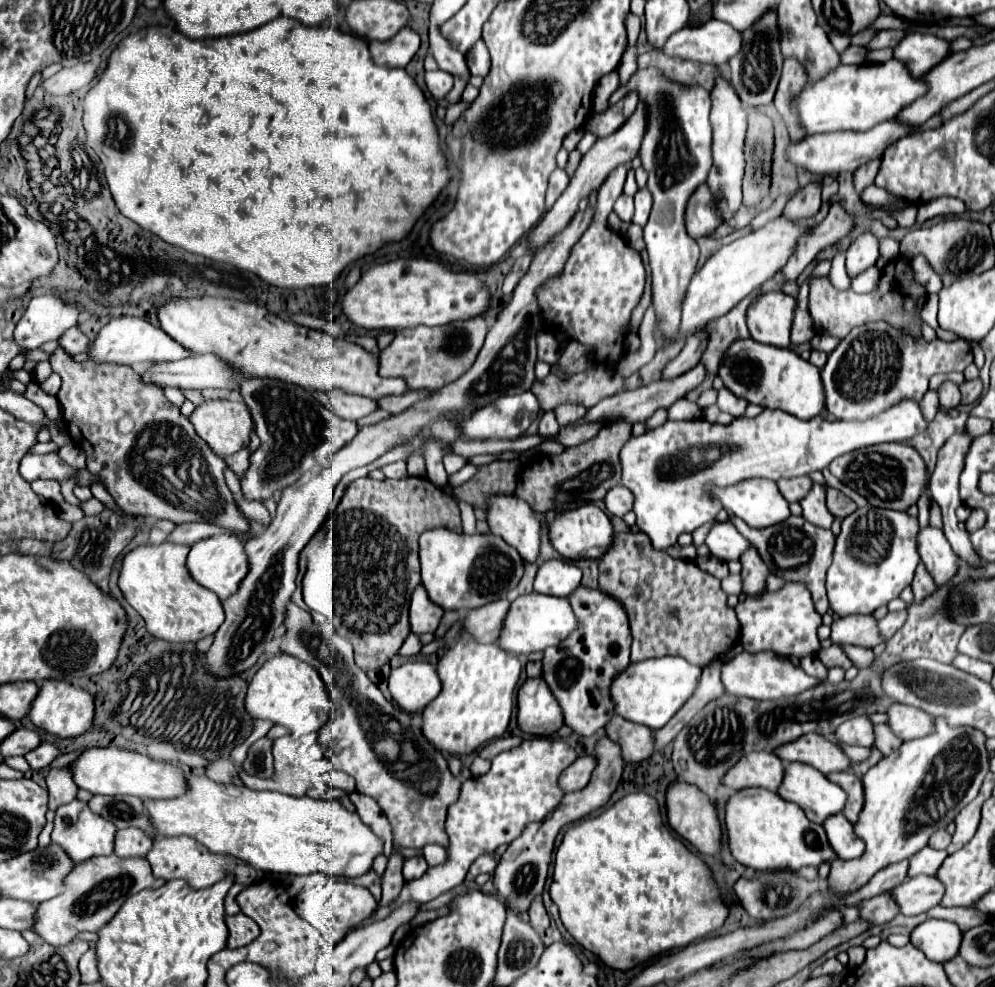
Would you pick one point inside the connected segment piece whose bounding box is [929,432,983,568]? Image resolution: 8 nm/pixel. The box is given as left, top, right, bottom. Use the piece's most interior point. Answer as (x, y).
(944, 488)

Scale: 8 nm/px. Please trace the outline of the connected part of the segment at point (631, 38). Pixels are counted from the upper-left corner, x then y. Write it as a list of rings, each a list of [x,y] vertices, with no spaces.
[[[633,12],[627,14],[627,20],[625,20],[625,28],[627,28],[627,48],[633,46],[637,42],[637,36],[639,36],[639,16],[635,16]]]

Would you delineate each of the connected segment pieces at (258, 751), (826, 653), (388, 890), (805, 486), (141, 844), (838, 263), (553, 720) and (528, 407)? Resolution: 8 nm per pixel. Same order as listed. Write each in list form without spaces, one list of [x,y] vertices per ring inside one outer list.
[[[269,736],[259,738],[257,742],[251,744],[245,762],[241,764],[241,768],[251,774],[251,776],[259,776],[259,778],[269,778],[273,774],[273,754],[271,754],[271,746],[273,740]]]
[[[833,644],[829,650],[821,650],[819,660],[821,660],[827,668],[839,666],[839,668],[847,670],[847,668],[851,668],[851,666],[853,666],[853,664],[851,664],[851,660],[847,658],[847,654],[845,654],[837,644]]]
[[[393,854],[389,858],[389,864],[387,864],[387,870],[381,878],[381,884],[383,884],[383,898],[379,904],[393,904],[395,896],[399,896],[403,884],[405,884],[405,878],[401,874],[401,866],[403,866],[403,858],[399,854]]]
[[[801,476],[801,478],[789,478],[789,480],[779,480],[777,486],[781,490],[781,494],[789,500],[789,502],[799,502],[803,500],[803,496],[807,496],[807,490],[811,490],[813,480],[809,476]]]
[[[125,828],[125,830],[117,830],[115,834],[113,852],[123,858],[129,858],[129,856],[145,858],[151,846],[153,846],[153,840],[145,832],[141,832],[139,828]]]
[[[837,254],[835,260],[831,262],[831,270],[827,274],[827,278],[831,278],[831,282],[839,288],[839,290],[849,290],[851,288],[851,280],[847,278],[845,272],[845,254]]]
[[[527,678],[519,688],[517,724],[533,736],[551,736],[563,726],[563,712],[543,678]]]
[[[521,392],[515,396],[501,396],[495,404],[489,404],[467,420],[459,420],[459,428],[473,440],[489,438],[519,438],[533,420],[539,416],[539,402],[533,394]]]

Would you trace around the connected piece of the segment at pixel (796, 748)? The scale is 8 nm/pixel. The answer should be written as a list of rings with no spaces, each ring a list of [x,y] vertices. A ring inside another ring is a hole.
[[[809,732],[807,736],[801,736],[799,740],[793,740],[791,744],[783,744],[783,748],[777,748],[775,754],[783,762],[803,762],[823,774],[851,770],[851,762],[843,754],[843,750],[835,742],[815,732],[813,734]]]

